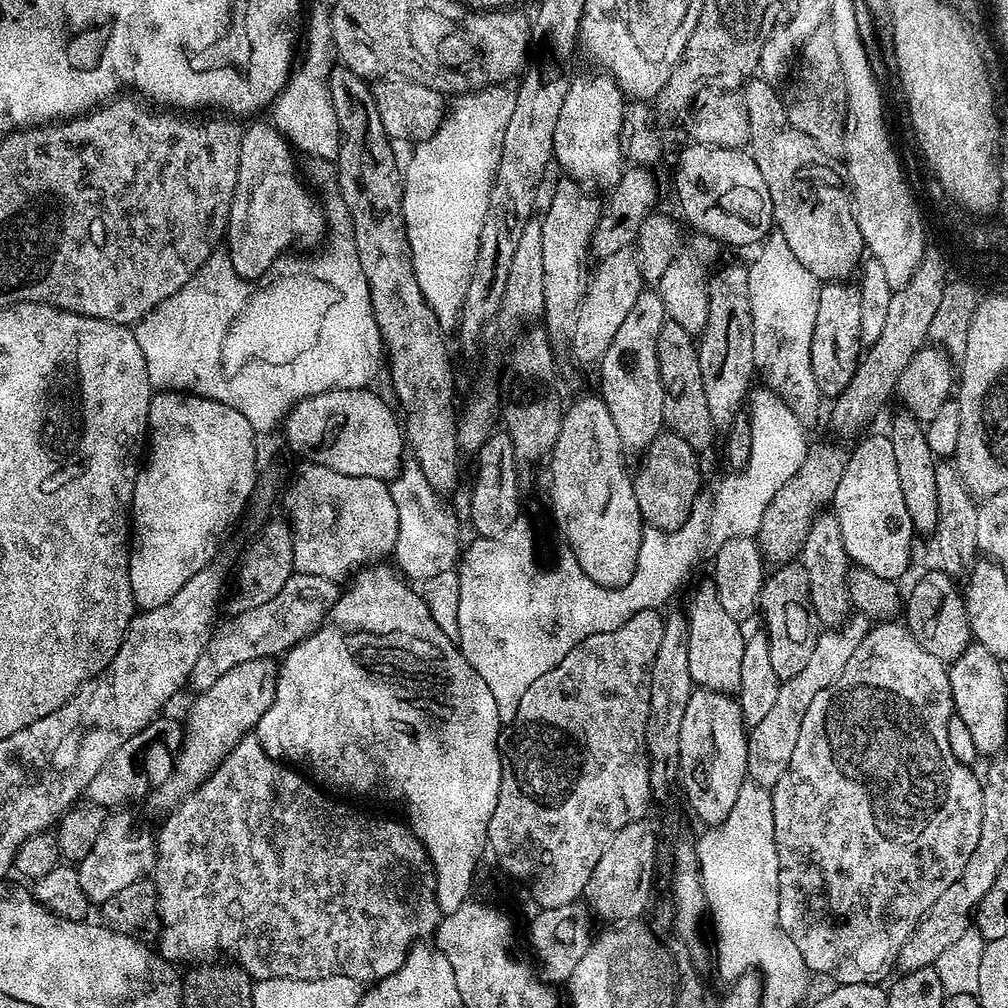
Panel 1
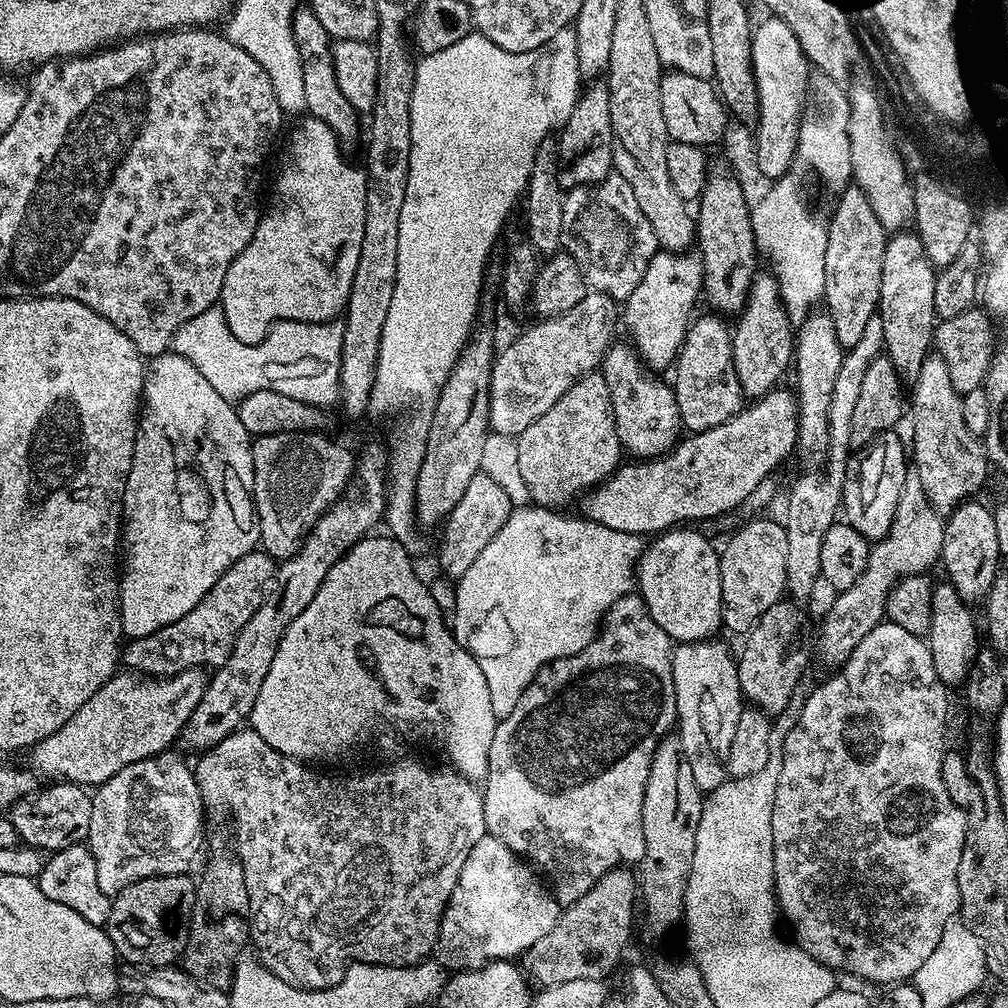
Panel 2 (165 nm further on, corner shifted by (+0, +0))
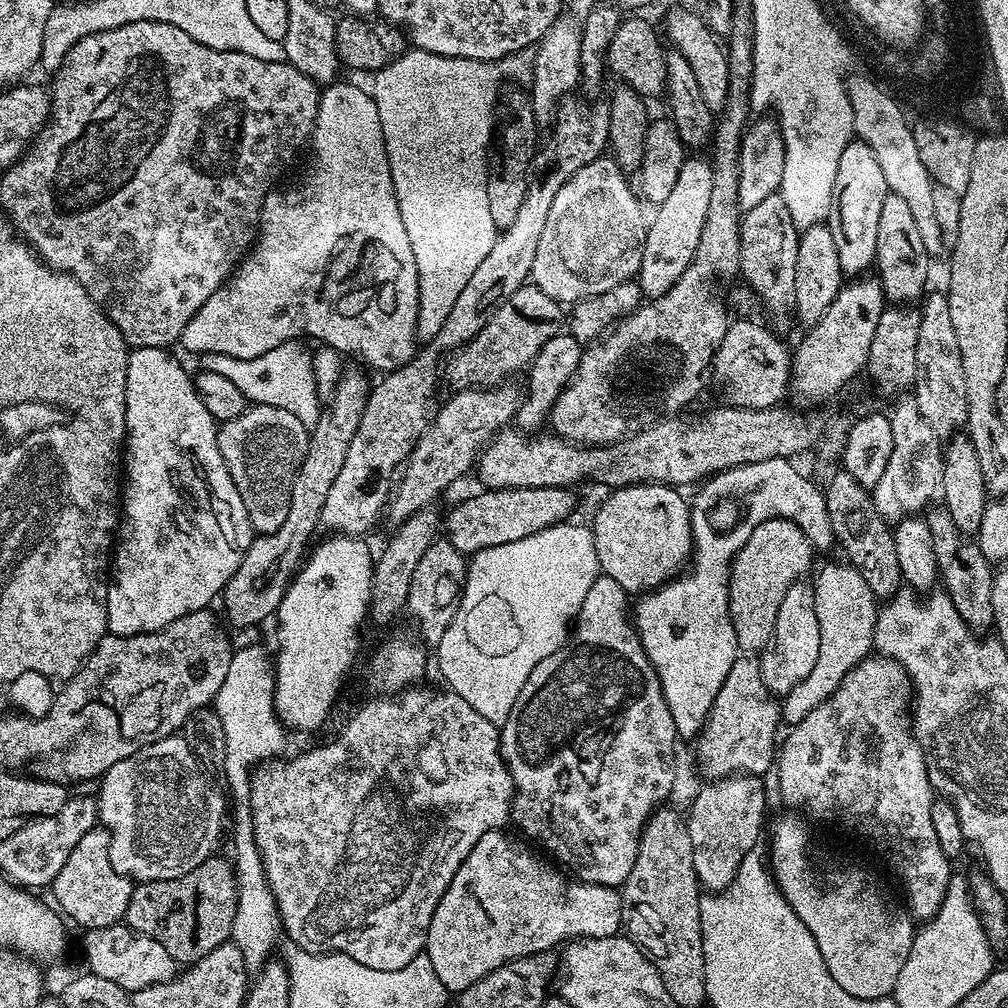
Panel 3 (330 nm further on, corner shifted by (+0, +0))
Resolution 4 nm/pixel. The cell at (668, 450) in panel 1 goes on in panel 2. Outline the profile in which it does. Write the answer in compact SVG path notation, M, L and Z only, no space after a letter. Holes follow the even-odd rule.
M618 342L612 345L600 367L601 376L606 382L615 433L627 455L630 453L638 460L656 459L672 451L684 430L675 389L669 383L667 385L653 378L655 375L641 363L635 349L624 344Z

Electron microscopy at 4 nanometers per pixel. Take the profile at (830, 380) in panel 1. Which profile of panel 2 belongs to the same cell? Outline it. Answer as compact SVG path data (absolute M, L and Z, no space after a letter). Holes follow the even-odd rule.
M855 186L839 193L840 201L827 221L826 282L823 303L834 326L835 338L844 350L850 349L862 338L866 322L877 315L882 290L882 254L886 233L876 215L870 210L866 197Z

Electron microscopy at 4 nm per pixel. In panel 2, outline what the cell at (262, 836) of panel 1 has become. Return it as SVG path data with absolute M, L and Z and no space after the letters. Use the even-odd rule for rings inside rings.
M248 726L231 732L201 756L204 757L194 764L200 797L209 809L228 807L236 823L234 847L237 858L242 862L250 898L250 940L253 945L256 943L255 955L265 968L269 968L290 986L319 990L340 984L350 964L385 964L391 968L411 968L433 955L440 939L440 919L458 882L458 874L462 874L462 866L466 866L466 854L470 854L470 850L474 850L474 842L486 834L484 794L473 781L467 780L451 766L427 768L416 760L400 760L393 768L380 768L377 772L364 772L361 776L327 776L324 772L315 772L312 769L315 767L307 763L291 760L276 752Z

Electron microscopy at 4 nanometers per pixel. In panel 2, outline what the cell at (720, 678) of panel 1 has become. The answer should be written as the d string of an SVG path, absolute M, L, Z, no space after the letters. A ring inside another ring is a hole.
M677 526L667 532L659 533L659 535L657 535L655 539L651 541L651 543L653 542L653 544L649 543L647 547L645 547L644 553L642 553L642 555L640 556L637 566L636 566L636 570L635 570L635 573L636 573L635 587L638 589L638 594L640 595L640 597L646 602L646 610L650 610L650 618L654 618L654 622L658 622L658 626L662 626L662 630L666 630L666 634L676 644L697 644L699 640L713 639L713 637L717 635L715 632L718 630L721 631L721 628L722 628L722 570L720 569L720 552L718 551L718 548L715 548L715 546L712 545L711 542L708 541L707 538L703 536L702 533L695 532L695 530L692 528L695 528L695 527Z

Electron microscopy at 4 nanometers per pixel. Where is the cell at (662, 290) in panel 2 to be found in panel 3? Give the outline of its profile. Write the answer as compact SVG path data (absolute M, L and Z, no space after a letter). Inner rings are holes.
M692 154L684 159L670 194L666 194L664 201L655 205L651 213L646 246L642 250L642 266L638 273L640 290L645 297L655 298L669 292L678 278L682 278L686 266L690 266L694 250L698 250L698 238L702 238L702 226L706 226L706 210L710 207L714 174L711 163L696 156L699 155Z

